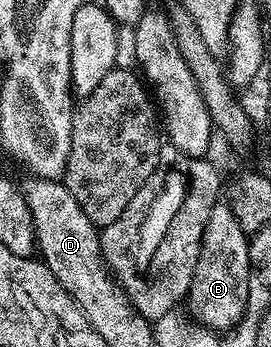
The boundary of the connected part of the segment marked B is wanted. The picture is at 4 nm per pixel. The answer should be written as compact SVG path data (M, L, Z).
M221 199L209 213L202 234L201 253L194 267L194 277L185 300L188 314L198 323L214 331L229 331L238 326L245 314L253 272L249 261L248 234L233 217L230 204Z

